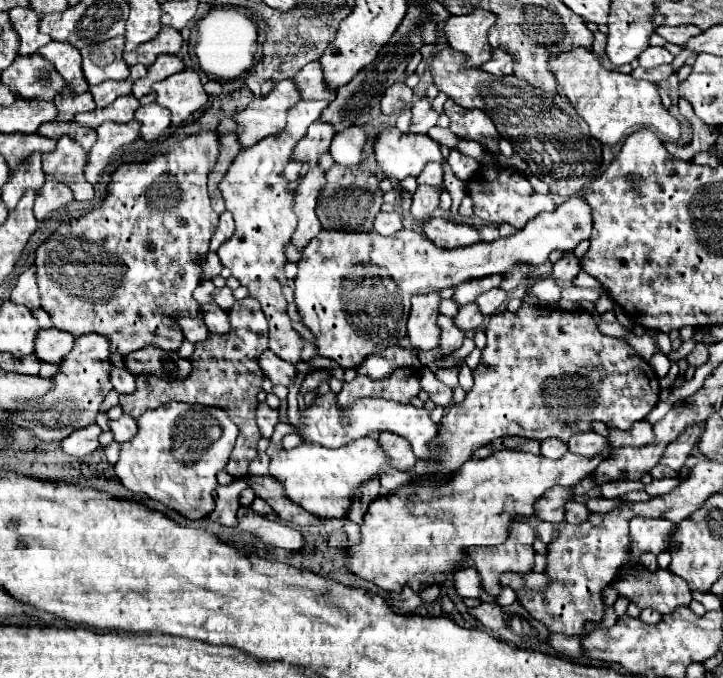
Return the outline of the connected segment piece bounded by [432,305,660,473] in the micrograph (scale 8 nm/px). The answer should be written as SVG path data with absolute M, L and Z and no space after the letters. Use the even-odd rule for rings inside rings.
M522 305L516 313L498 309L488 317L486 335L488 343L482 351L480 365L474 369L472 391L466 395L464 403L450 407L448 415L440 421L440 441L448 441L448 453L444 453L444 465L432 473L458 469L466 459L470 459L474 449L506 435L536 441L556 437L566 443L572 435L592 431L594 421L628 431L632 423L642 421L658 403L660 385L654 369L650 369L650 365L636 355L624 339L600 333L594 317L584 309L562 311L556 307L532 305Z

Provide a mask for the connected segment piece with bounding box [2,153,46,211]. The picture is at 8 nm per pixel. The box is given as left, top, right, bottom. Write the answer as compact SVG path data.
M32 155L28 157L28 161L24 161L24 165L20 165L20 169L16 169L16 173L10 175L8 183L2 189L2 201L6 205L8 211L12 211L20 197L26 193L26 189L34 189L36 193L42 189L46 181L46 175L40 167L40 155Z

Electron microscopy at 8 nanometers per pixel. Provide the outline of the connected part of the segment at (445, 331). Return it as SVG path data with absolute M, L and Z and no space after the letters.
M440 315L440 317L438 317L438 325L440 325L440 329L442 329L442 333L440 333L440 349L442 349L444 353L456 351L456 349L462 345L462 341L464 341L464 337L466 337L466 331L458 329L458 327L454 325L454 319L452 319L452 317L446 317L446 315Z

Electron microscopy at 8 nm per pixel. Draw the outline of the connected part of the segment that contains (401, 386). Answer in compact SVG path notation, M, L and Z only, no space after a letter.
M408 367L396 369L390 377L382 379L380 383L382 383L382 389L376 395L384 397L384 399L398 401L398 403L410 403L410 399L422 391L418 373Z

